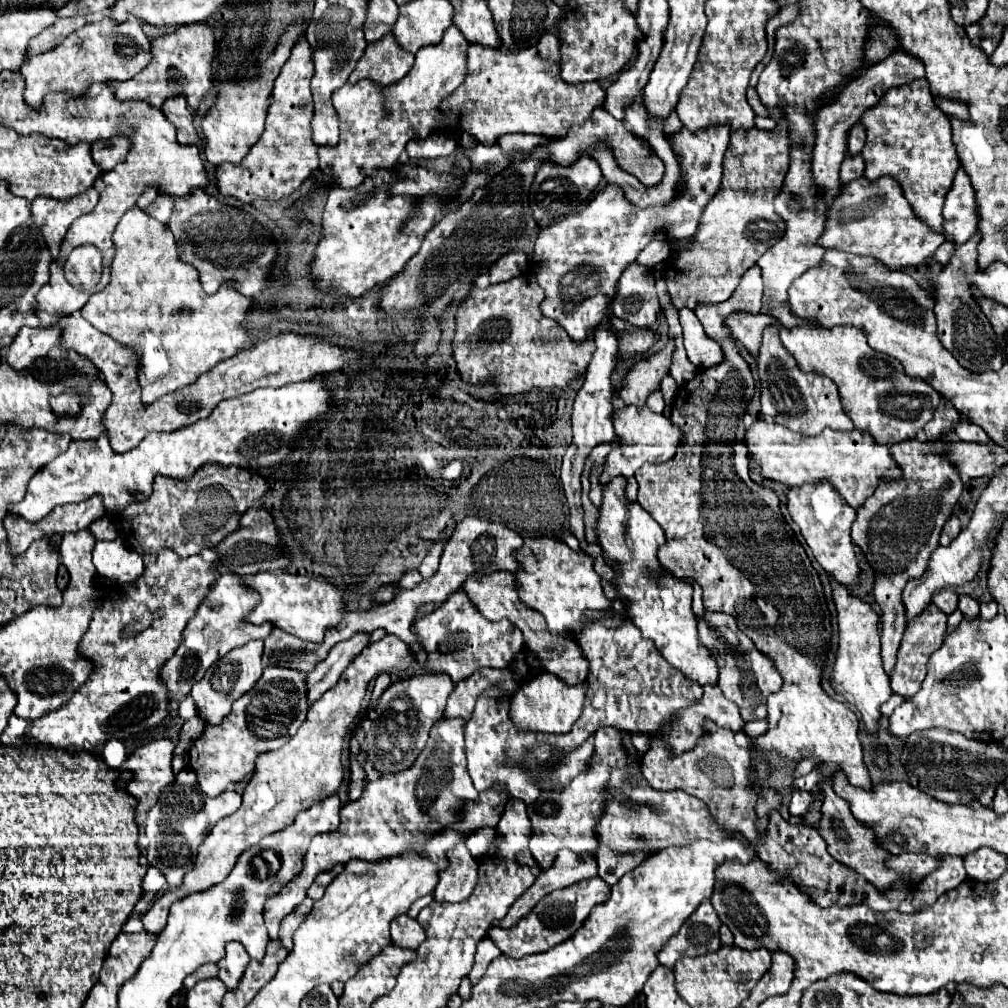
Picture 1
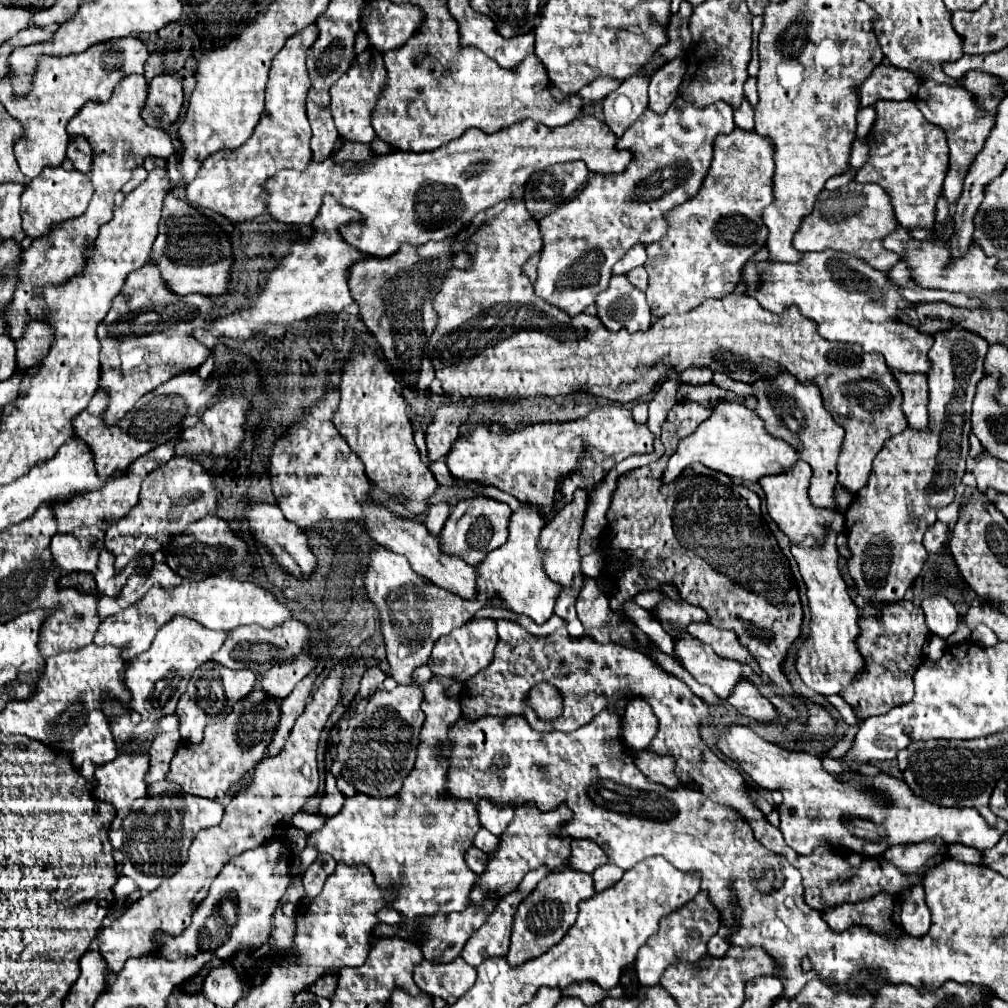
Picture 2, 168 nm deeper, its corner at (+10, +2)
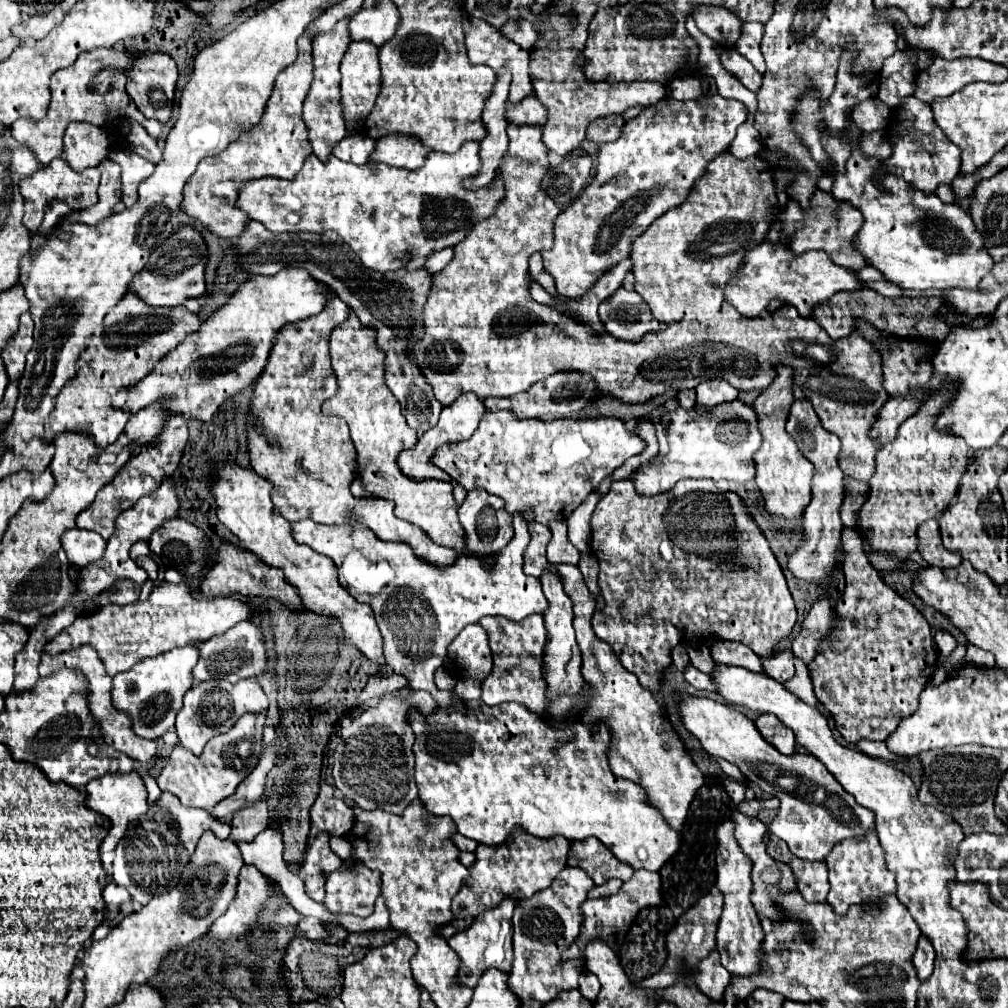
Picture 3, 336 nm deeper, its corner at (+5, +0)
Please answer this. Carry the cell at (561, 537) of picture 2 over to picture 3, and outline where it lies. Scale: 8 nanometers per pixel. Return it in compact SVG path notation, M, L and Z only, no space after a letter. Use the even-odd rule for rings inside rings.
M544 571L544 575L540 577L544 595L550 603L548 611L544 613L544 621L546 621L546 629L550 633L550 641L546 645L546 653L544 653L544 661L546 661L546 681L548 681L548 699L554 697L554 693L574 693L574 689L578 689L578 685L582 685L582 673L580 673L580 649L576 643L576 631L572 627L574 621L574 609L572 609L572 601L570 597L566 597L564 591L564 583L562 583L562 575L558 571Z

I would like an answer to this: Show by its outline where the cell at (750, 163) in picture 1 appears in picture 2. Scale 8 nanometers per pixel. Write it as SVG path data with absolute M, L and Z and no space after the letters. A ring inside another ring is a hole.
M735 129L729 135L719 135L713 143L713 149L715 149L713 161L699 193L687 203L675 207L673 211L667 211L665 221L669 223L669 231L657 243L645 245L647 261L643 267L649 275L649 287L645 295L653 317L663 317L673 311L689 311L701 305L709 297L723 299L725 295L733 293L735 285L741 279L741 269L731 269L731 261L745 263L767 241L767 227L761 217L765 205L773 201L773 187L771 187L771 175L775 169L773 145L755 131Z

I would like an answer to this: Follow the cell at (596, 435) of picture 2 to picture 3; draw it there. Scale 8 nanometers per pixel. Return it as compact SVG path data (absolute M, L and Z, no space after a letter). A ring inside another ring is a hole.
M488 411L470 439L442 445L434 455L434 465L444 469L454 481L458 481L468 491L486 489L490 495L504 499L508 513L532 511L534 521L542 525L550 525L550 521L568 519L570 513L586 499L586 495L594 487L598 487L628 457L640 455L644 449L646 449L646 441L630 433L626 423L618 417L596 417L596 419L562 417L554 421L540 421L540 419L518 421L508 411L496 411L496 413Z

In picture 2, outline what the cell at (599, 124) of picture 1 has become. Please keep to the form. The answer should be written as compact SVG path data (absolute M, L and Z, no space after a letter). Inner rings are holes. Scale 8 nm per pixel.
M581 115L573 119L569 125L563 127L545 127L541 123L535 123L531 119L517 123L509 129L497 131L493 135L487 135L479 129L465 131L459 139L453 139L451 143L425 153L411 153L411 151L393 151L387 155L377 155L369 159L369 163L345 163L335 165L333 159L325 159L321 163L311 161L305 171L279 171L263 185L261 199L267 205L267 213L285 225L303 225L313 227L313 219L319 215L323 195L331 193L343 207L359 211L361 219L351 221L347 225L339 227L339 235L351 243L353 249L361 251L363 255L387 259L397 253L397 249L403 243L409 245L425 245L427 241L445 241L449 237L455 237L459 231L467 229L473 221L473 217L505 199L511 197L513 185L525 185L529 175L533 175L539 169L551 167L555 163L567 163L581 159L587 163L587 167L593 173L621 173L631 163L633 155L629 151L615 149L617 137L607 129L605 123L597 121L595 117Z

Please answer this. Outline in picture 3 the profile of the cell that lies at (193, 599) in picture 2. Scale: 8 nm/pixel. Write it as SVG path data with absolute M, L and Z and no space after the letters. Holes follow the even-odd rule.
M164 579L154 587L148 601L144 603L136 601L130 605L106 605L98 613L94 613L94 617L76 619L70 627L60 631L44 647L44 651L58 655L62 651L88 643L98 651L108 675L116 675L128 671L144 657L156 657L176 647L192 645L196 641L208 641L210 637L228 631L240 621L250 621L254 615L256 611L236 597L206 599L200 597L198 591L192 591L186 583L170 583Z

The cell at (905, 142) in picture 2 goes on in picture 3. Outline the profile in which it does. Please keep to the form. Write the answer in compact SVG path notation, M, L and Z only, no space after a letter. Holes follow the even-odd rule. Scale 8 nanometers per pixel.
M916 97L902 99L902 105L892 111L884 135L892 145L892 155L880 161L878 175L872 177L874 185L882 187L886 175L896 175L902 177L914 189L922 191L924 195L932 195L936 193L938 185L942 183L952 185L952 181L958 177L958 165L960 165L958 147L952 145L948 137L942 133L942 129L936 125L932 117L932 109L924 101L918 101Z

